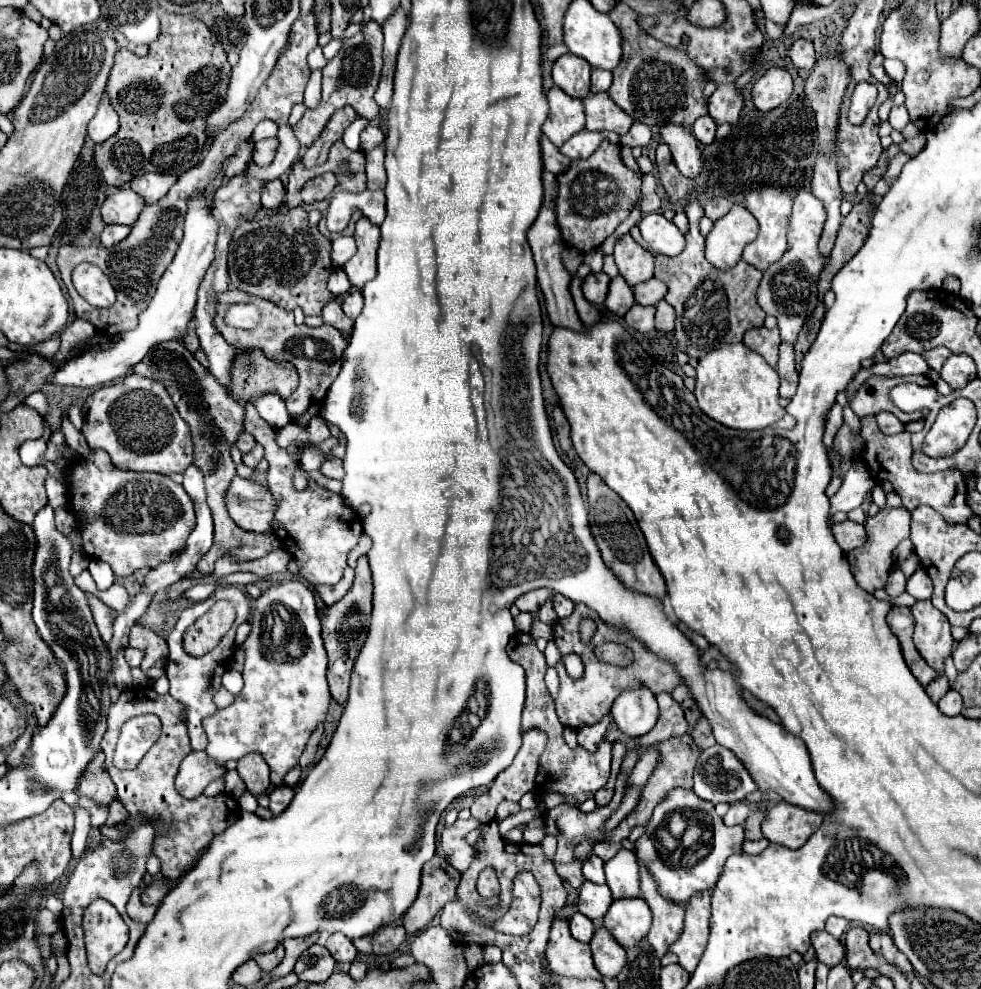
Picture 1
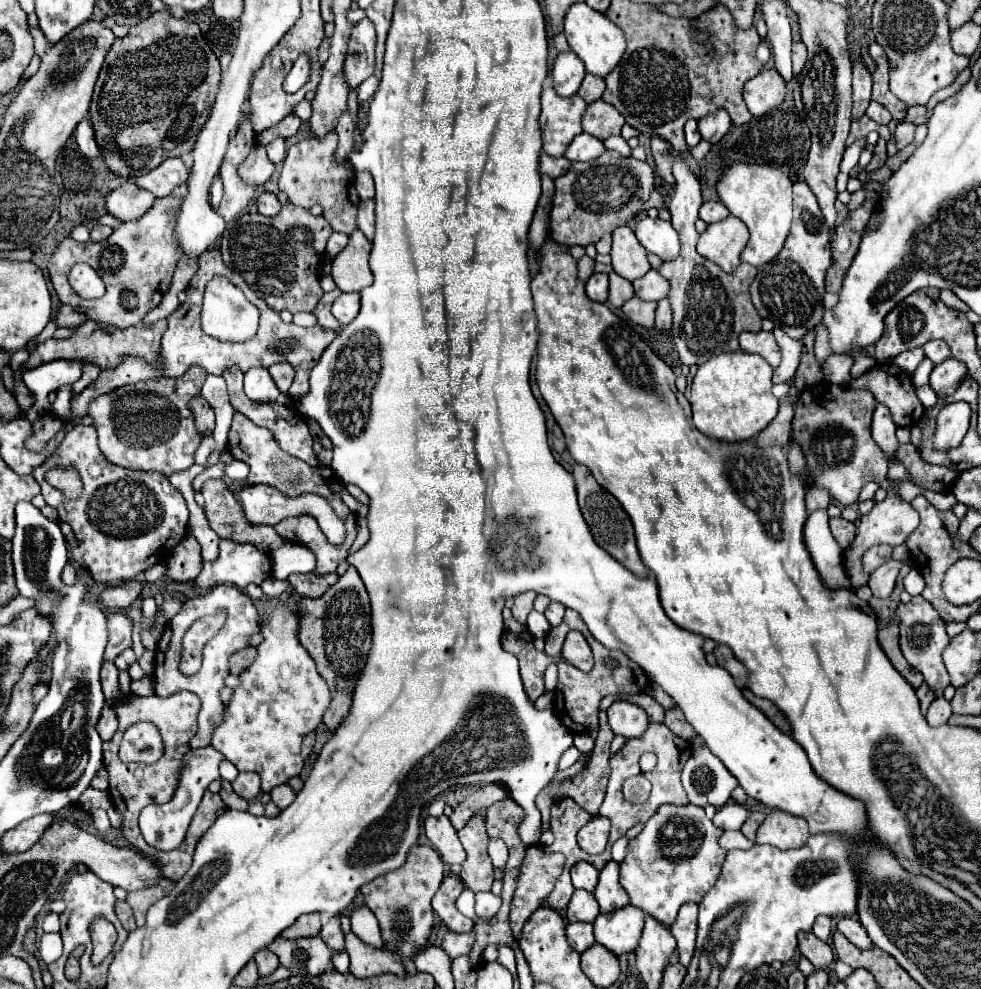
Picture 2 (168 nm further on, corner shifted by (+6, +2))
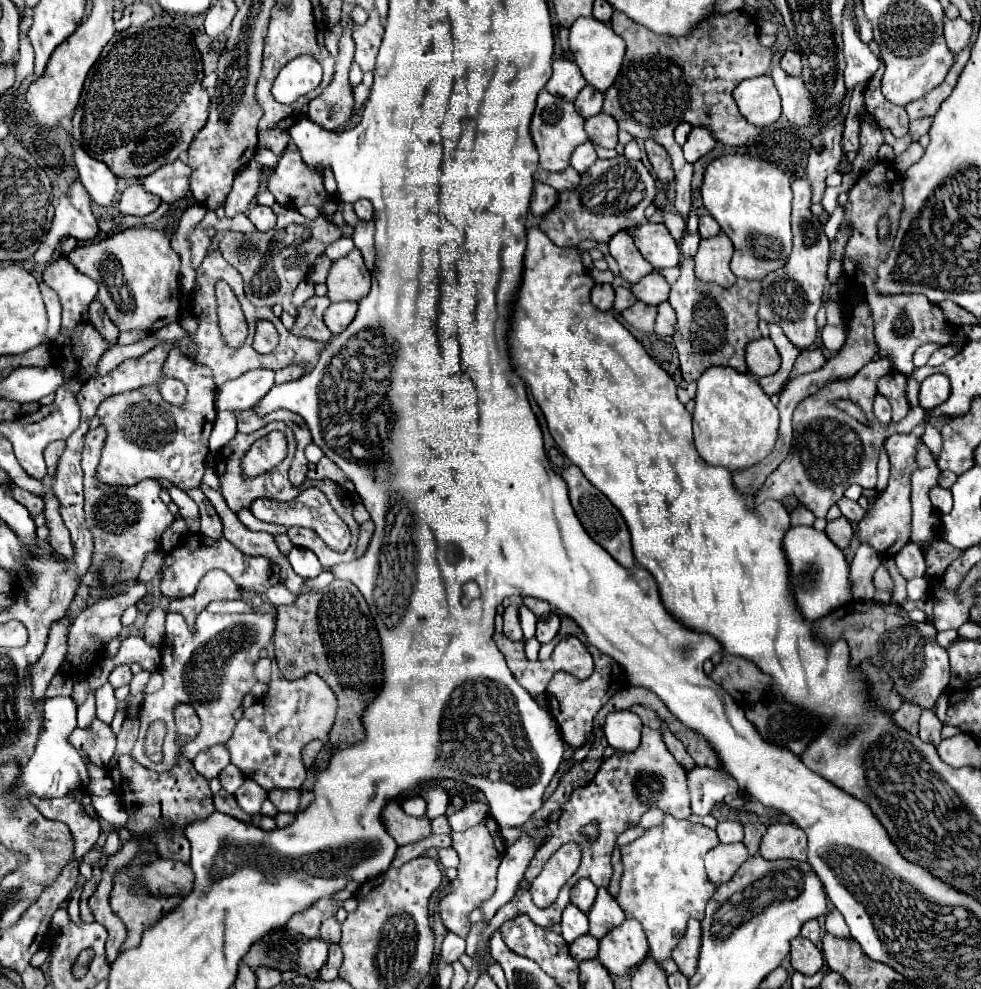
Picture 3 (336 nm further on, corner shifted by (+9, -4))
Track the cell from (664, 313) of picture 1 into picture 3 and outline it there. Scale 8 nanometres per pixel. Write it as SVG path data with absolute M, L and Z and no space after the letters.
M662 302L658 306L658 316L656 316L656 328L654 332L660 336L670 336L676 328L676 314L674 308L668 302Z

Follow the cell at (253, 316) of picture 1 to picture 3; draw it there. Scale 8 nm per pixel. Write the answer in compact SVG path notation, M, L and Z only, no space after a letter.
M226 282L216 284L216 300L218 300L218 326L224 342L230 348L240 348L248 338L248 322L240 308L240 302L232 288Z

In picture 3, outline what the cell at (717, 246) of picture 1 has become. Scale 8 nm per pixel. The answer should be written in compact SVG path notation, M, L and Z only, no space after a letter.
M724 232L712 238L702 238L700 248L694 256L696 276L700 280L716 282L724 288L732 286L736 282L736 276L730 270L732 252L734 252L734 246Z

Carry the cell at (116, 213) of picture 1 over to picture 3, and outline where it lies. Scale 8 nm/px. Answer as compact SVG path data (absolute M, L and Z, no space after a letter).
M132 184L130 188L126 188L118 200L118 210L120 214L134 214L134 216L148 216L152 214L162 200L158 200L158 196L146 192L142 188L142 184Z

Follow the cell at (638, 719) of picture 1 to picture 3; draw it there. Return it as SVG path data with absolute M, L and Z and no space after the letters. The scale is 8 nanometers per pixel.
M630 710L612 712L606 716L604 722L604 736L608 744L622 752L632 752L638 748L640 730L642 730L642 720Z

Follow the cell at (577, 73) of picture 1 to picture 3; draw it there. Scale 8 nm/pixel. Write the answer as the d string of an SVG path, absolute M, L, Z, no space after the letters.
M568 58L554 60L554 72L552 78L546 84L546 90L554 96L560 96L564 100L574 102L578 92L586 86L586 80L582 80L578 66Z

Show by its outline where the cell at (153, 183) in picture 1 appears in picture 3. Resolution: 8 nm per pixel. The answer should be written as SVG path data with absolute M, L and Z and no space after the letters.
M176 160L172 164L158 168L154 174L146 176L142 186L146 188L146 192L160 196L162 202L172 204L186 196L188 180L190 180L190 168L184 162Z

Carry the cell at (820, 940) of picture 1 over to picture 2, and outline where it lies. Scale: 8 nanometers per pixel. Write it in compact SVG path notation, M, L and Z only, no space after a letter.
M801 932L797 936L799 940L799 950L801 954L815 966L815 968L827 968L833 962L833 950L827 942L821 942L817 936L811 932Z

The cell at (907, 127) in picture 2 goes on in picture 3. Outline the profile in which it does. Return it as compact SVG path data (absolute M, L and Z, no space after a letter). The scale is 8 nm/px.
M922 118L922 120L910 122L910 136L912 136L912 142L916 142L920 136L924 136L924 134L930 130L930 124L932 124L932 118Z

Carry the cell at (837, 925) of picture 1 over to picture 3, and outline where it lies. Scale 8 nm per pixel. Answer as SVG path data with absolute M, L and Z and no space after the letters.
M810 920L810 922L806 922L800 934L802 934L804 938L812 940L814 944L818 944L818 942L820 942L820 924L818 924L818 920Z

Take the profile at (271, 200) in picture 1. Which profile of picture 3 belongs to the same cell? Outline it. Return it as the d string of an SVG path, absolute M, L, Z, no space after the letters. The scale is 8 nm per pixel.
M256 204L256 206L248 212L248 218L250 218L250 222L252 222L258 230L262 230L262 232L274 228L274 224L276 224L276 214L272 212L270 206L260 206L260 204Z

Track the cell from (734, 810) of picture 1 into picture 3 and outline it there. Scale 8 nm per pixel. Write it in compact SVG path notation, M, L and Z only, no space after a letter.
M724 820L724 822L718 822L716 834L718 834L718 838L720 838L722 844L742 842L742 838L744 838L744 826L740 822L736 822L736 820Z

